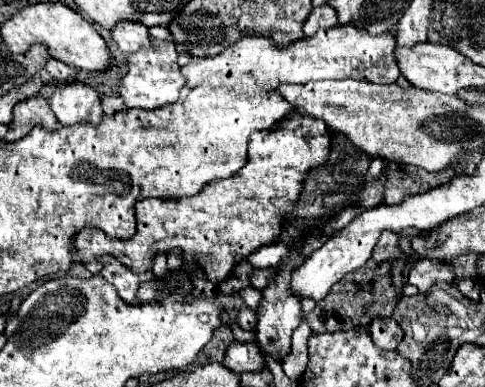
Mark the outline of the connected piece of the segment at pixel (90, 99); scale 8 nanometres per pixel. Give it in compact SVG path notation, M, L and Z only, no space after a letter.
M80 80L56 86L50 98L50 108L64 126L70 126L74 122L98 124L102 120L98 92Z

